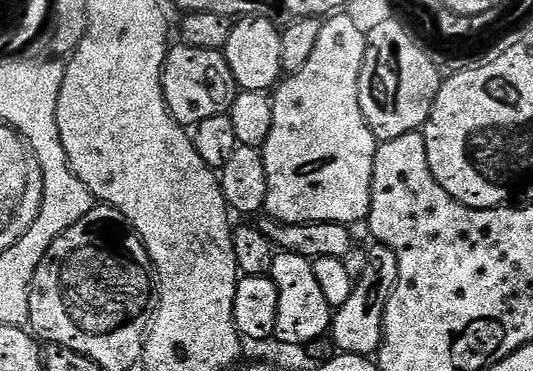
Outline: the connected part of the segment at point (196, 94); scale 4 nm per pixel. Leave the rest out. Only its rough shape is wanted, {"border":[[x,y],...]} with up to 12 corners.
{"border":[[179,45],[164,99],[195,128],[227,114],[238,87],[221,51]]}

